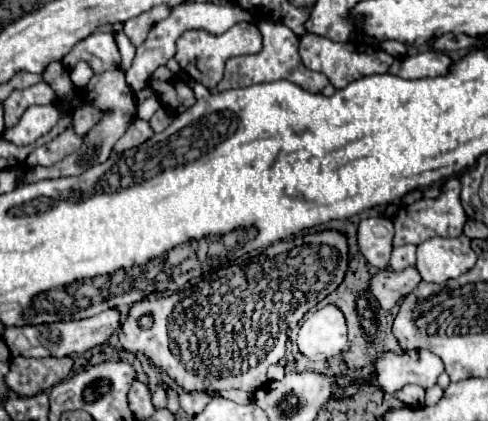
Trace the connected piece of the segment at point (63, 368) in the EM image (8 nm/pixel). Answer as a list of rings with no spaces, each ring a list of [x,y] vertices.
[[[14,357],[6,383],[18,395],[32,397],[68,379],[72,365],[74,361],[70,357],[44,357],[44,359]]]

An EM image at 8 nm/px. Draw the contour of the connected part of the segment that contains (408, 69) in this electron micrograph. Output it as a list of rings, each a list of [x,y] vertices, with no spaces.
[[[424,51],[414,57],[396,57],[390,67],[392,75],[404,79],[422,79],[422,77],[440,77],[450,71],[452,59],[440,51]]]

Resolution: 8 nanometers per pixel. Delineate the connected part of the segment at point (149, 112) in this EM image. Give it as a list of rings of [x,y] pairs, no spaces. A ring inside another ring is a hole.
[[[154,95],[154,97],[148,97],[144,103],[138,105],[138,115],[140,115],[144,121],[148,121],[160,107],[162,107],[162,103],[160,103],[160,99],[158,99],[156,95]]]

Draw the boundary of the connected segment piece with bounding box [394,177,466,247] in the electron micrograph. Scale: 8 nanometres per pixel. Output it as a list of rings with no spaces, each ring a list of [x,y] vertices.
[[[450,177],[442,185],[442,193],[436,199],[420,199],[414,205],[402,207],[394,219],[396,235],[394,235],[394,245],[420,245],[422,241],[430,237],[460,237],[462,227],[466,223],[466,213],[460,205],[460,181],[456,177]]]

